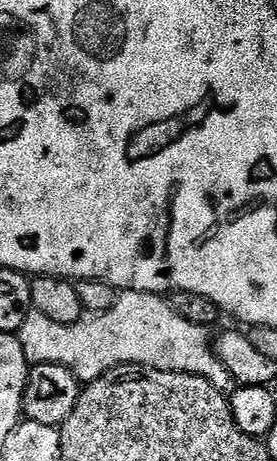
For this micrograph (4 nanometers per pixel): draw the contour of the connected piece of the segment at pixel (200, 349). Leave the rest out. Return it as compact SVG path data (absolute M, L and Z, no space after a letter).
M127 290L118 293L116 304L107 312L83 316L75 324L55 324L43 312L32 309L16 336L25 359L33 366L59 364L83 384L94 382L117 366L149 366L163 372L194 374L225 392L234 380L217 359L215 342L209 334L206 327L183 320L172 301L162 295Z

